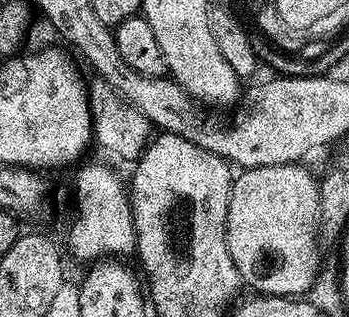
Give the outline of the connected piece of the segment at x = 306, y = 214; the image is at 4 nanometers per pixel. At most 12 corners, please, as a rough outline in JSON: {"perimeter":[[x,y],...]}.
{"perimeter":[[300,161],[242,169],[227,248],[258,295],[321,262],[321,187]]}

